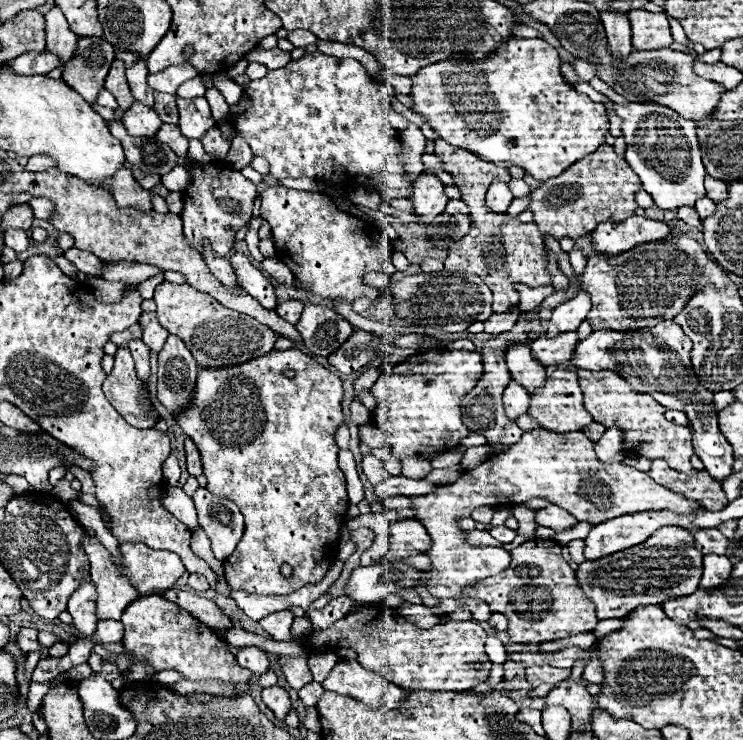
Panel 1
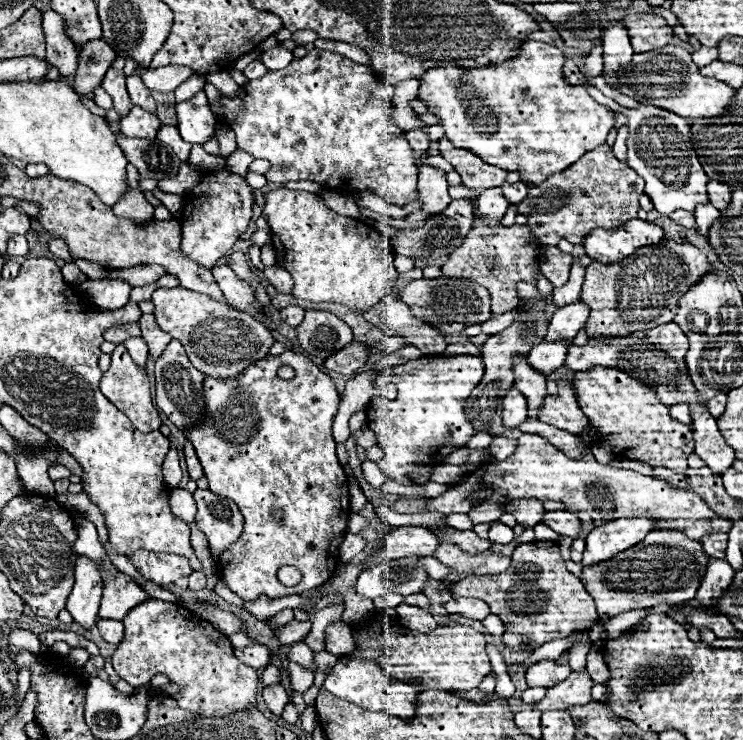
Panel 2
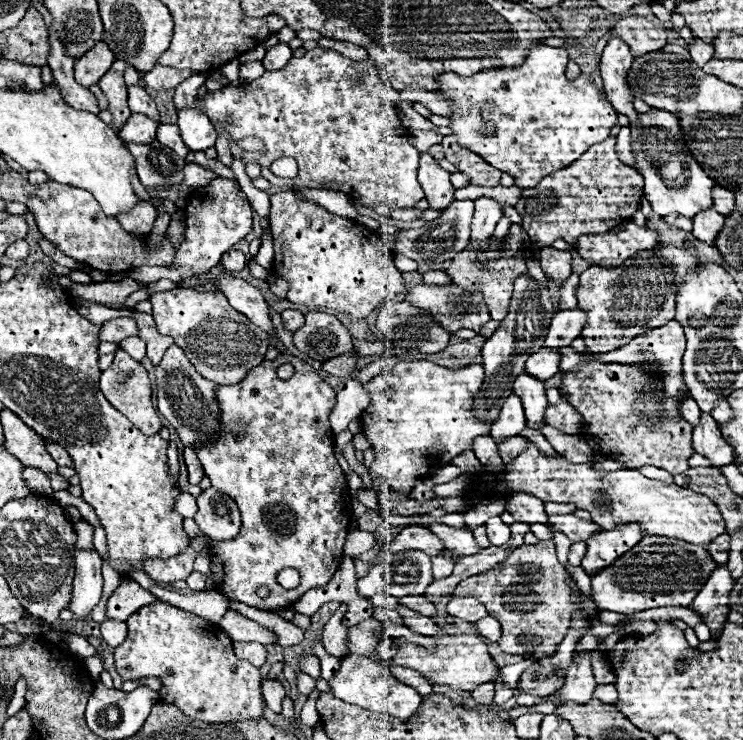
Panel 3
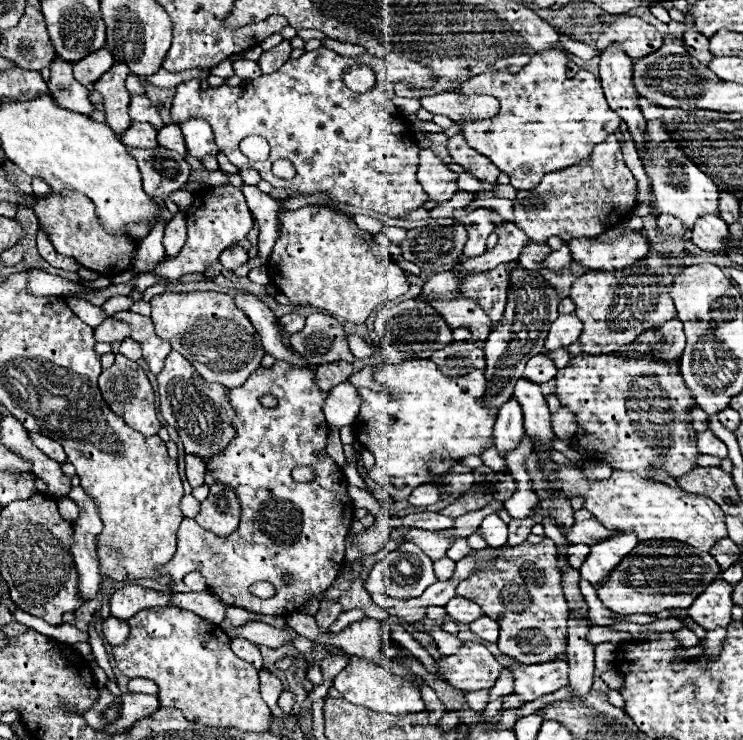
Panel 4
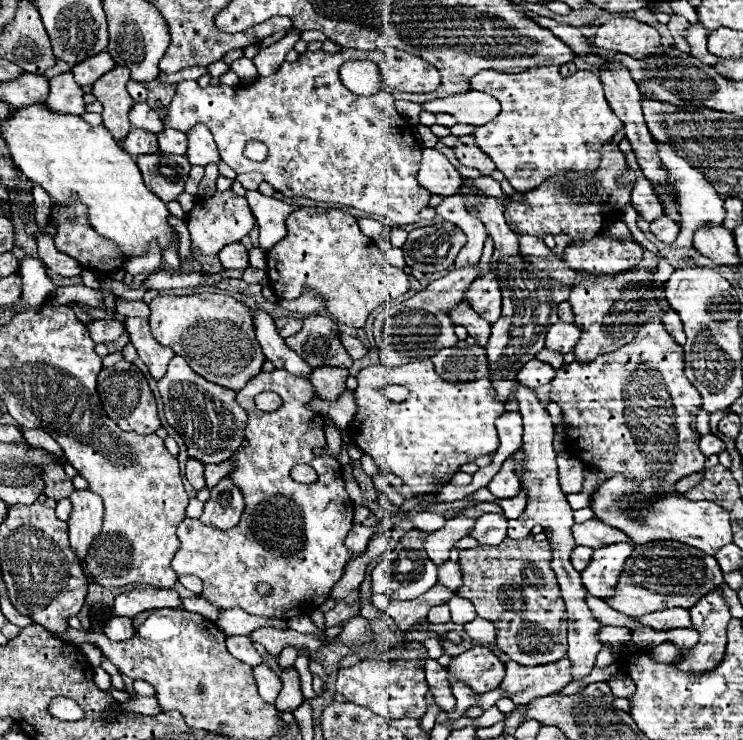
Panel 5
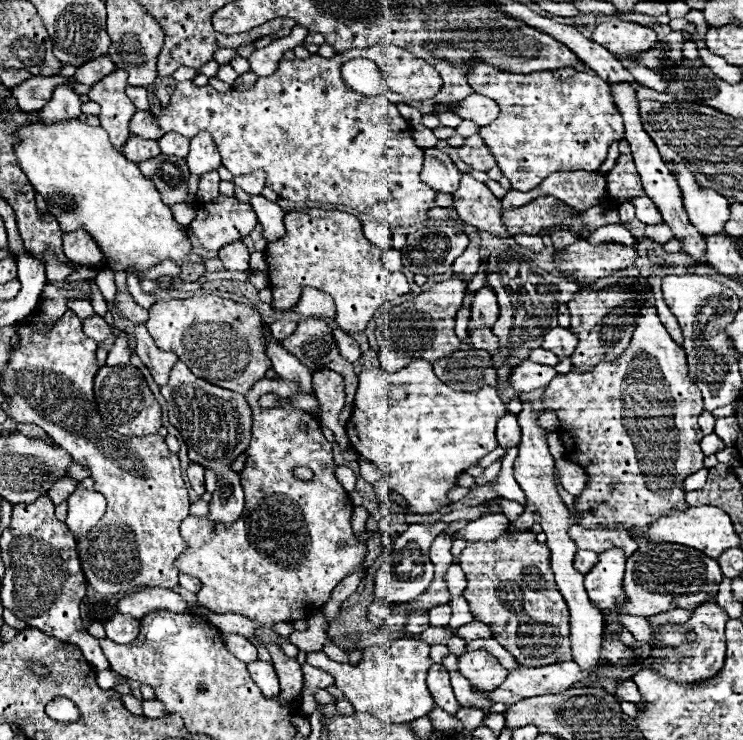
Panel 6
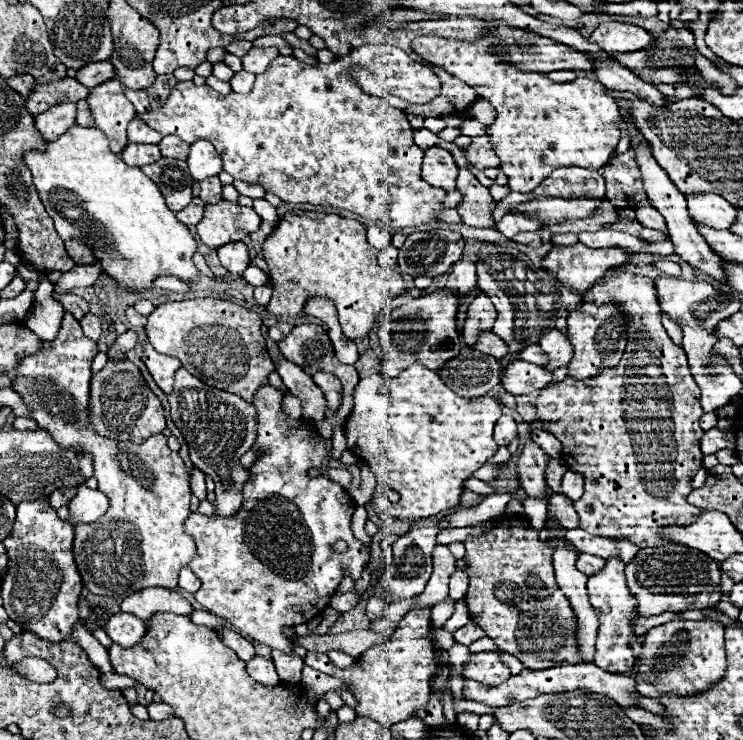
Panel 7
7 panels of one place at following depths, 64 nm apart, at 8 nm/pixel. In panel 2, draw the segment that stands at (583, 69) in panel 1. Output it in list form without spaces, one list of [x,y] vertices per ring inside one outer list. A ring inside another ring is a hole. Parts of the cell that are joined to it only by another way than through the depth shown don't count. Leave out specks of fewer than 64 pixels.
[[[598,46],[592,50],[592,54],[586,57],[586,73],[587,78],[602,75],[603,72],[603,48]]]

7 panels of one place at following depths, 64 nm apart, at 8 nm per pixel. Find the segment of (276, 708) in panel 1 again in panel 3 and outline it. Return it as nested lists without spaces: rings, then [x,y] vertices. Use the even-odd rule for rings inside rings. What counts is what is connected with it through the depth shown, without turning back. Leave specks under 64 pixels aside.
[[[264,678],[262,680],[262,696],[264,696],[264,700],[266,700],[266,706],[270,708],[270,710],[274,710],[276,714],[280,714],[282,712],[282,698],[286,696],[286,692],[284,692],[284,688],[282,688],[282,684],[278,682],[278,680],[272,680],[272,678]]]

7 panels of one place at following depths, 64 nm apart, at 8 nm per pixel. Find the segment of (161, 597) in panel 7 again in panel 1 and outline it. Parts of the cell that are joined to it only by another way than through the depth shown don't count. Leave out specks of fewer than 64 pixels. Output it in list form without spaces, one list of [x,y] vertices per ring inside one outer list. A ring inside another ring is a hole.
[[[84,528],[84,542],[80,542],[80,548],[84,554],[88,554],[90,560],[90,572],[92,580],[98,590],[96,600],[96,616],[98,620],[120,620],[124,608],[138,600],[136,588],[120,576],[118,568],[110,562],[108,550],[92,536],[92,530]]]

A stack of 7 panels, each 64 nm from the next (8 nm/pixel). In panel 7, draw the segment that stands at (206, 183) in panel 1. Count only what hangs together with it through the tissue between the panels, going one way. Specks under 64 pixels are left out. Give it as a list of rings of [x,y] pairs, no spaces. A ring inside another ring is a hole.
[[[228,200],[206,206],[204,218],[198,224],[200,240],[210,248],[220,248],[228,242],[240,242],[260,228],[260,216],[246,206],[234,206]]]

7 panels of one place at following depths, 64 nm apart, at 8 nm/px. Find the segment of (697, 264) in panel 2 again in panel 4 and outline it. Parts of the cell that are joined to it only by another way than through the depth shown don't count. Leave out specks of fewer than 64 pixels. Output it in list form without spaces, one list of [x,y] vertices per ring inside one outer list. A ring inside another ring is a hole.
[[[598,272],[576,278],[570,288],[570,298],[576,304],[576,316],[580,316],[584,330],[580,334],[580,346],[584,356],[596,356],[618,350],[622,344],[630,344],[636,336],[650,328],[668,322],[676,310],[670,298],[672,274],[664,276],[622,276],[620,272]]]

